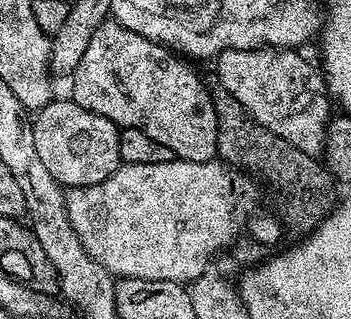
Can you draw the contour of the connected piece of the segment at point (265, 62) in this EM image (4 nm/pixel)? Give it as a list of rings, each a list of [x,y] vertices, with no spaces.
[[[256,47],[253,51],[234,49],[217,55],[214,66],[220,78],[219,86],[230,92],[257,121],[266,125],[270,133],[278,133],[278,137],[290,141],[290,145],[302,149],[308,155],[319,156],[326,147],[326,124],[334,114],[334,103],[328,94],[328,85],[324,82],[321,68],[317,64],[315,67],[300,54],[299,50],[279,47]]]

